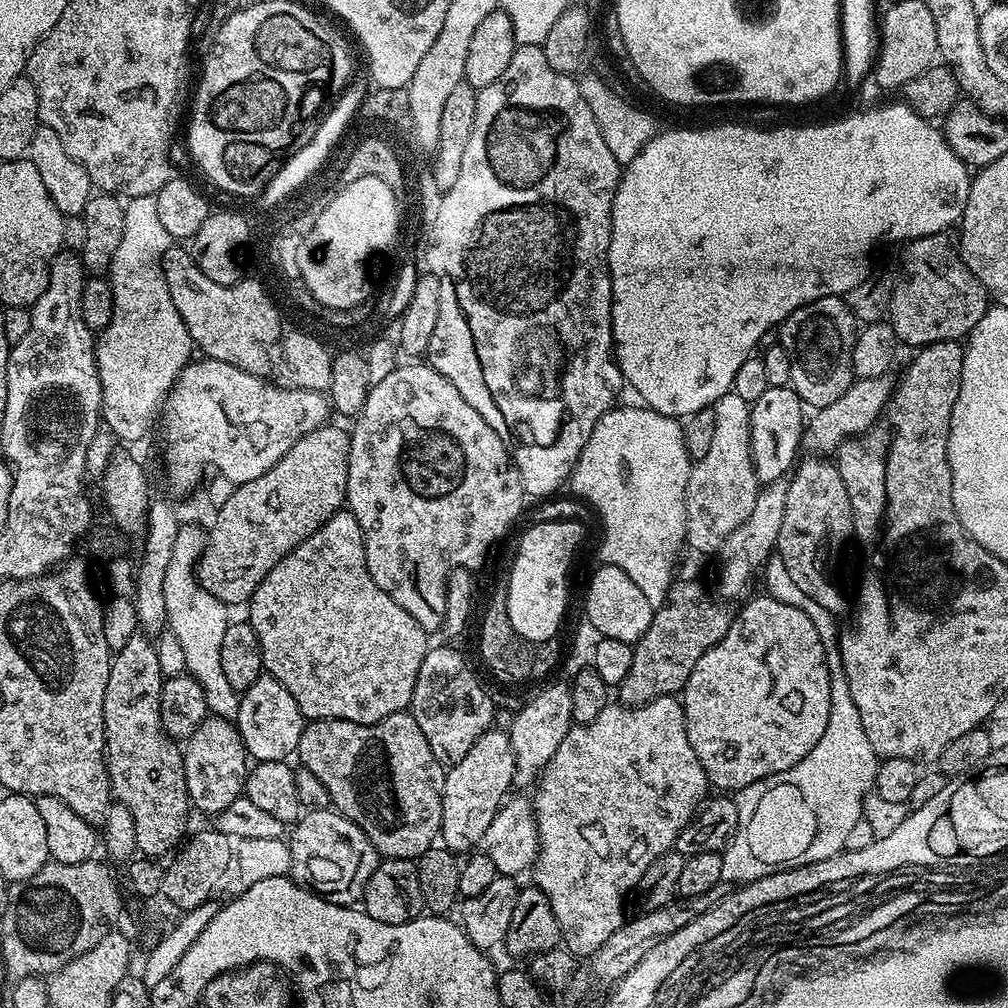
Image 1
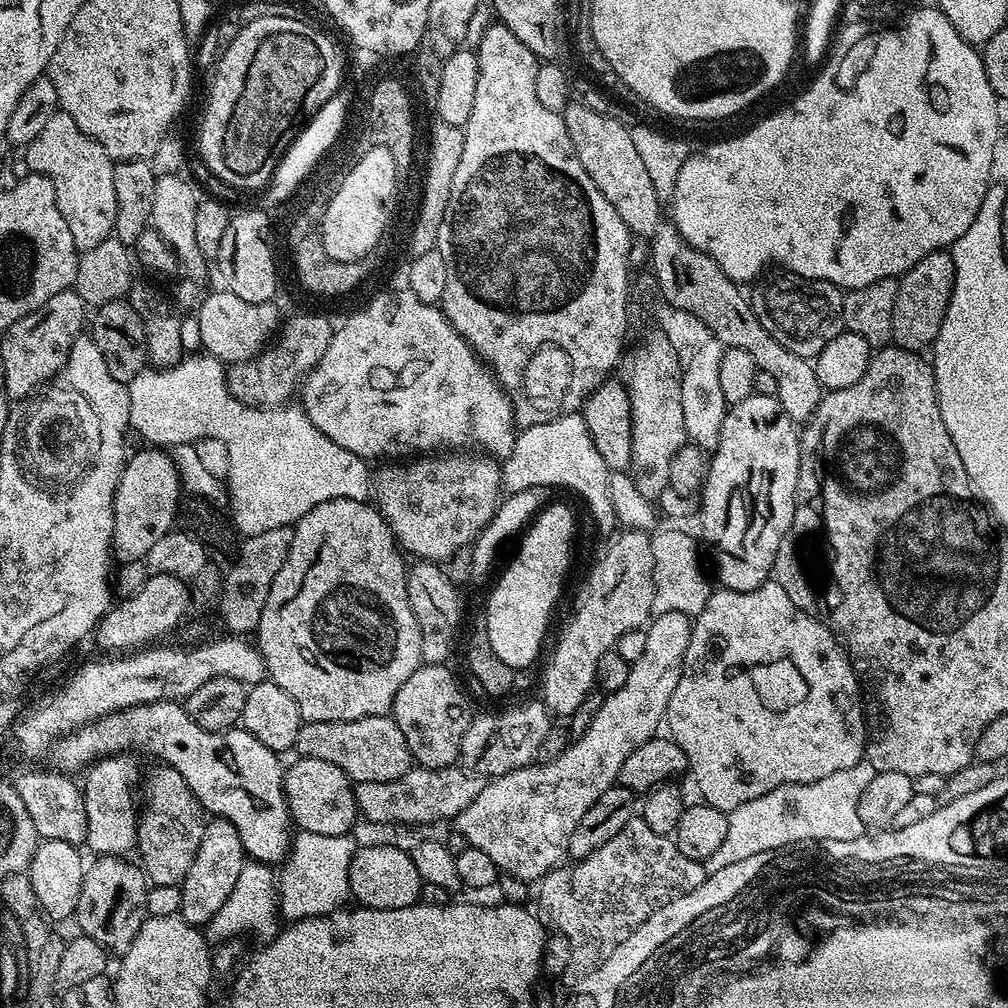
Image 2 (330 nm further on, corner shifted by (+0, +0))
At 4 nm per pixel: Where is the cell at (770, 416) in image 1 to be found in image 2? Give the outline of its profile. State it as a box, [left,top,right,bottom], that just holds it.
[698,394,802,592]

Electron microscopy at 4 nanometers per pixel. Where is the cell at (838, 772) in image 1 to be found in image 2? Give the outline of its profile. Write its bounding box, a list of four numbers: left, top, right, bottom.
[706,762,876,872]

